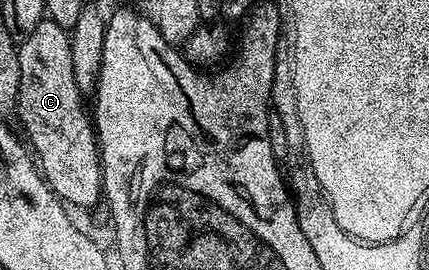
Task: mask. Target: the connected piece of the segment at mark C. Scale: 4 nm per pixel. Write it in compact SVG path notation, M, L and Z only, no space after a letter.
M45 17L38 25L34 25L34 33L25 37L19 44L18 50L22 85L16 108L18 116L20 115L20 123L24 126L23 134L38 160L43 177L60 200L74 206L92 209L96 202L101 202L104 173L100 169L100 149L96 128L90 118L89 108L88 111L84 108L85 96L78 89L78 81L74 81L74 61L70 57L69 32L62 25Z

